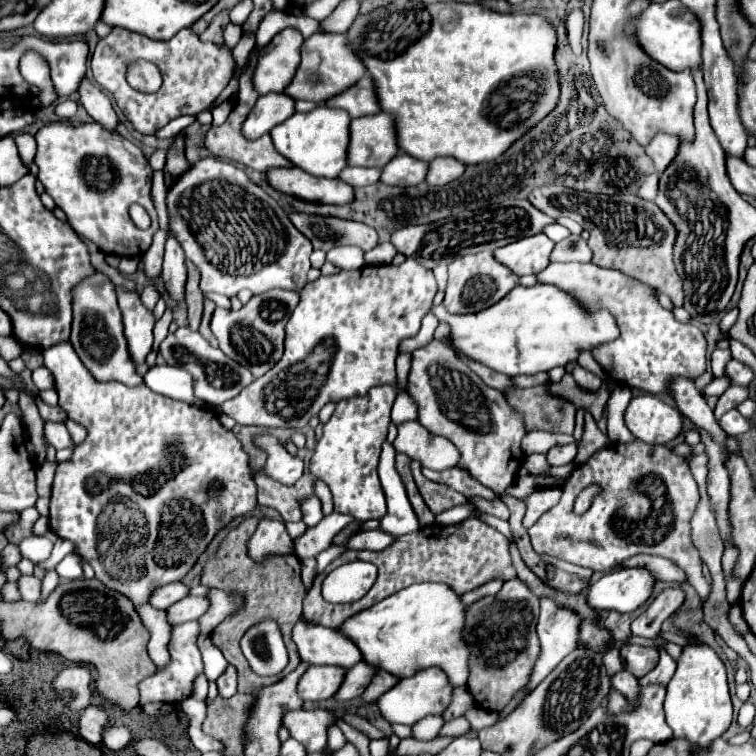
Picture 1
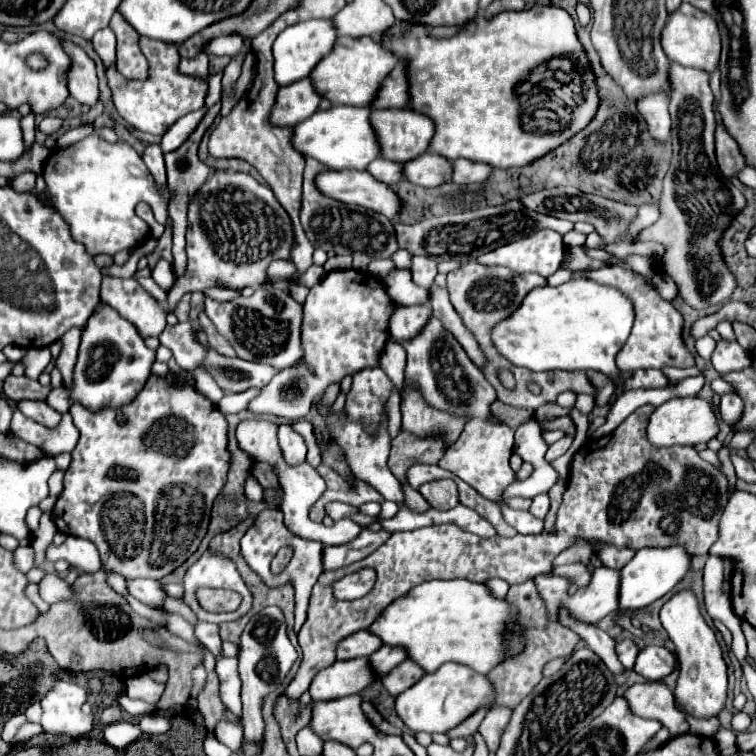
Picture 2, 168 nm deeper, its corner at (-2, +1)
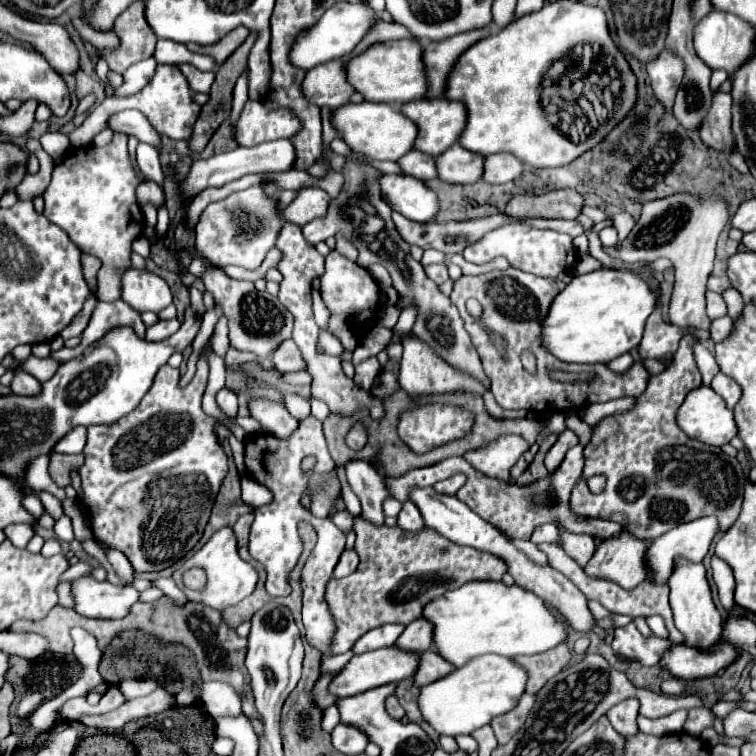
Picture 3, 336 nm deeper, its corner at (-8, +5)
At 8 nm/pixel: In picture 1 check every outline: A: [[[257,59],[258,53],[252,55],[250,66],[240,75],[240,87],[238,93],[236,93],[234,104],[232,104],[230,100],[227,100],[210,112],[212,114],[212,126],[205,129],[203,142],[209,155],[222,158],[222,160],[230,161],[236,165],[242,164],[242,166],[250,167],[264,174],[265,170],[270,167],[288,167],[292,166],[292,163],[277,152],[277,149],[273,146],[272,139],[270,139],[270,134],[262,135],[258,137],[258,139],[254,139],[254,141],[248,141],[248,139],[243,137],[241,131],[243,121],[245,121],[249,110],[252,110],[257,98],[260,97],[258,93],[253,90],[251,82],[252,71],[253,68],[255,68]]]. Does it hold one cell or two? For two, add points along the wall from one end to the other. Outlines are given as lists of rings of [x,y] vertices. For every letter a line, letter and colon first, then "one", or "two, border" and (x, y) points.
A: two, border (234, 104), (227, 117), (220, 124), (212, 125)

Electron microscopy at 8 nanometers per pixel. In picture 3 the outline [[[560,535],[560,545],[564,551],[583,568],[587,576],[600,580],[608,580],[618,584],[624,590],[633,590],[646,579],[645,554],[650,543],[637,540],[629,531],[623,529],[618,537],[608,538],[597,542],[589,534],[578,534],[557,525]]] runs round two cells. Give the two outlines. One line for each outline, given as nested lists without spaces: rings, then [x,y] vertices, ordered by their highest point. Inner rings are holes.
[[[562,525],[557,526],[560,535],[559,544],[579,566],[585,566],[597,550],[597,540],[589,534],[578,534],[566,530]]]
[[[623,529],[618,537],[598,542],[591,560],[583,566],[587,576],[608,580],[633,590],[646,579],[645,554],[650,543],[637,540]]]

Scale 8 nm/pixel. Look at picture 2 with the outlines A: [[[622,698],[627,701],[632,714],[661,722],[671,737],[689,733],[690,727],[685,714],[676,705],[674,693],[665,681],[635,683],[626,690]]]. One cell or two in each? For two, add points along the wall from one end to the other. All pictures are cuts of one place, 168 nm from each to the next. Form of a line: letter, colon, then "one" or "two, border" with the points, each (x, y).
A: one

